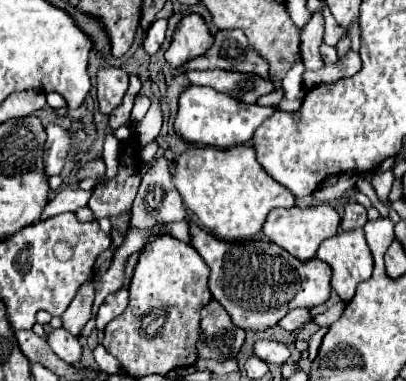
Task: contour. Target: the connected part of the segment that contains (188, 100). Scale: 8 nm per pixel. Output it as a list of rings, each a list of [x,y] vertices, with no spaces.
[[[187,87],[179,95],[179,111],[175,117],[175,131],[189,143],[203,143],[215,147],[233,147],[249,143],[255,129],[269,119],[277,107],[259,107],[259,105],[243,105],[243,101],[235,101],[225,93],[219,93],[211,87]]]

